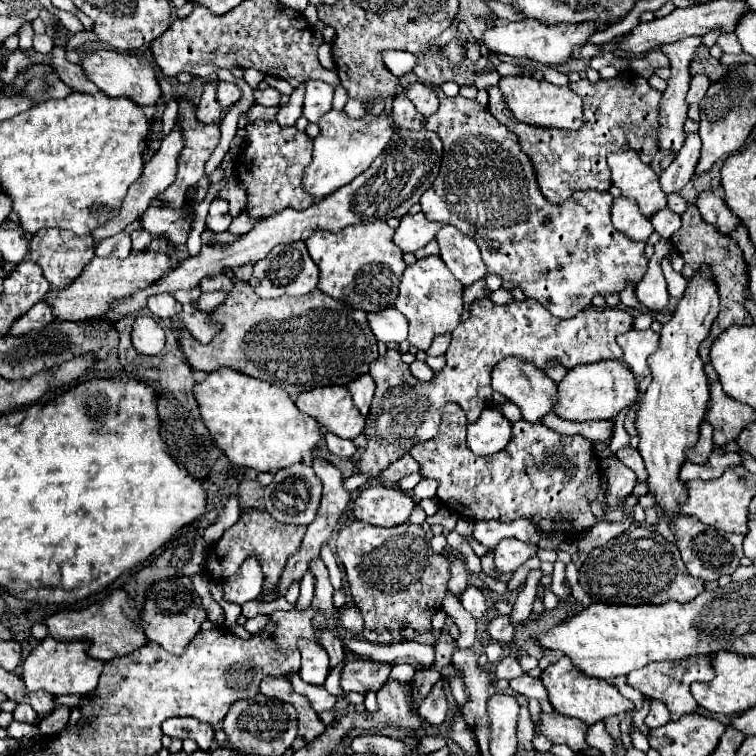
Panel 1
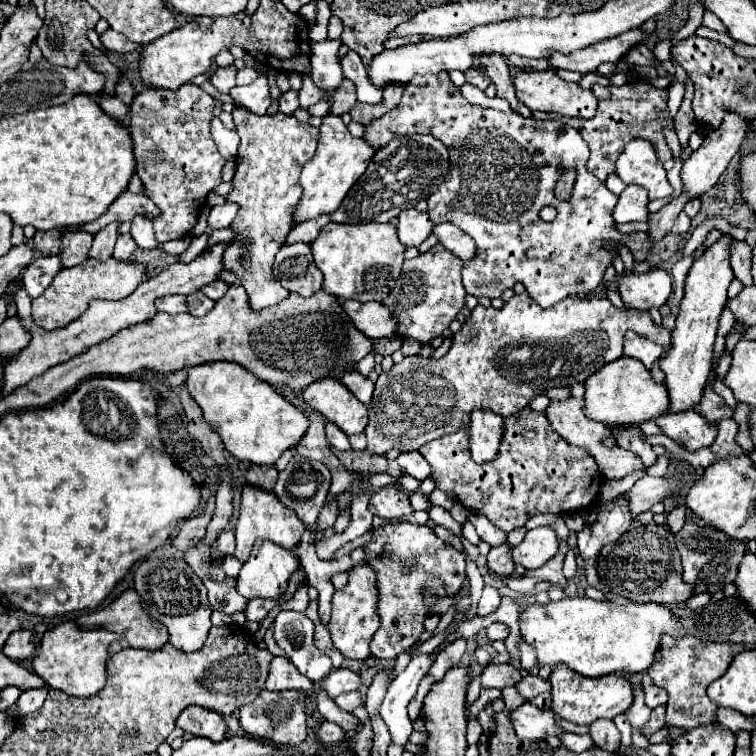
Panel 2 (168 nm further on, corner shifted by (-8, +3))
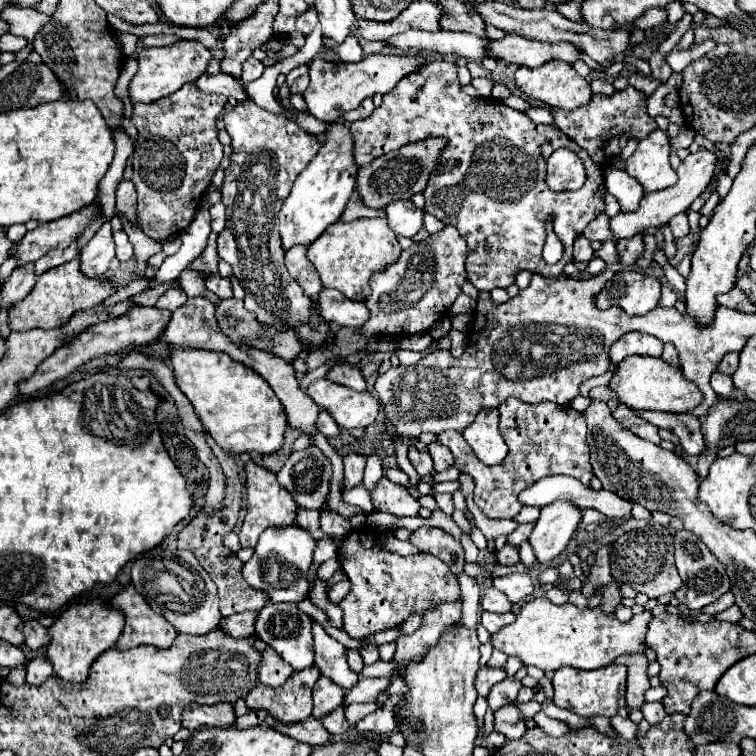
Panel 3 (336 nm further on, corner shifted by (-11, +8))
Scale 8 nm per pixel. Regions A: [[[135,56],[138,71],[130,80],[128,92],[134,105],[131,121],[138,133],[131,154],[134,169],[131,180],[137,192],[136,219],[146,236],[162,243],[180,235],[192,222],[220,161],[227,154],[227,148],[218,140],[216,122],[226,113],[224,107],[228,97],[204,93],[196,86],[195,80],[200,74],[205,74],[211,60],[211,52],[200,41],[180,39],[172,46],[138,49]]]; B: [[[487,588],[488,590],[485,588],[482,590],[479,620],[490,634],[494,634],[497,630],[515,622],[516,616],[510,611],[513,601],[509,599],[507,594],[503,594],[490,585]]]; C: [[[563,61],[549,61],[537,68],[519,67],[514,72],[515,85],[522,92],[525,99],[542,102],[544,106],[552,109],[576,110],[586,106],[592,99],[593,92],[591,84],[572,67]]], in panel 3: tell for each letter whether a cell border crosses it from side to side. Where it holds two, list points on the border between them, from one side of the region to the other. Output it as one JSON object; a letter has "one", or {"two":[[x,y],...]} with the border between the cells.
{"A":{"two":[[194,83],[187,82],[169,95],[148,103],[133,103]]},"B":{"two":[[480,611],[496,612],[511,611]]},"C":"one"}

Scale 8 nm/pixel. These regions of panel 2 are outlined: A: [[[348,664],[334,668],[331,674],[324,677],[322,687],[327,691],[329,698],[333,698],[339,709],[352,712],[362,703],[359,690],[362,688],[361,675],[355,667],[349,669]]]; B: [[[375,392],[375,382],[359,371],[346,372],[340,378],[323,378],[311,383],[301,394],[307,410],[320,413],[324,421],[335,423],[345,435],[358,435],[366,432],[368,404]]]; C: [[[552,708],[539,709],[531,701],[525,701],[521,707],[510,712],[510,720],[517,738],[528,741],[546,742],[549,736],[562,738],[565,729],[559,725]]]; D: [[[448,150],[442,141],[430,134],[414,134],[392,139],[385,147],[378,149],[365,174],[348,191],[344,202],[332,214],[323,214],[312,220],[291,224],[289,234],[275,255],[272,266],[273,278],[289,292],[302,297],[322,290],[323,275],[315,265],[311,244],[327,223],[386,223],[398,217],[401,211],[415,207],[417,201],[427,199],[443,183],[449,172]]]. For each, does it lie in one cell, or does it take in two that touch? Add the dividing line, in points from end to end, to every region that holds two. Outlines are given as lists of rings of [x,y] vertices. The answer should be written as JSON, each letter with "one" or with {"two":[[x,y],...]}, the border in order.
{"A":{"two":[[358,690],[353,689],[340,693],[333,698]]},"B":{"two":[[340,378],[339,381],[358,400],[367,406]]},"C":"one","D":{"two":[[310,244],[298,241],[282,246]]}}

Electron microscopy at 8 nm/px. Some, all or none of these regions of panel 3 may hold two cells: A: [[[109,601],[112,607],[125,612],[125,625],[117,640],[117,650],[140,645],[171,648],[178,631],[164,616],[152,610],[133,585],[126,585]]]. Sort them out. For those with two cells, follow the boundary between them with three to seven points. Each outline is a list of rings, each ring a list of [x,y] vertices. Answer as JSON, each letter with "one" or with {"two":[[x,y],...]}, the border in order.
{"A":"one"}

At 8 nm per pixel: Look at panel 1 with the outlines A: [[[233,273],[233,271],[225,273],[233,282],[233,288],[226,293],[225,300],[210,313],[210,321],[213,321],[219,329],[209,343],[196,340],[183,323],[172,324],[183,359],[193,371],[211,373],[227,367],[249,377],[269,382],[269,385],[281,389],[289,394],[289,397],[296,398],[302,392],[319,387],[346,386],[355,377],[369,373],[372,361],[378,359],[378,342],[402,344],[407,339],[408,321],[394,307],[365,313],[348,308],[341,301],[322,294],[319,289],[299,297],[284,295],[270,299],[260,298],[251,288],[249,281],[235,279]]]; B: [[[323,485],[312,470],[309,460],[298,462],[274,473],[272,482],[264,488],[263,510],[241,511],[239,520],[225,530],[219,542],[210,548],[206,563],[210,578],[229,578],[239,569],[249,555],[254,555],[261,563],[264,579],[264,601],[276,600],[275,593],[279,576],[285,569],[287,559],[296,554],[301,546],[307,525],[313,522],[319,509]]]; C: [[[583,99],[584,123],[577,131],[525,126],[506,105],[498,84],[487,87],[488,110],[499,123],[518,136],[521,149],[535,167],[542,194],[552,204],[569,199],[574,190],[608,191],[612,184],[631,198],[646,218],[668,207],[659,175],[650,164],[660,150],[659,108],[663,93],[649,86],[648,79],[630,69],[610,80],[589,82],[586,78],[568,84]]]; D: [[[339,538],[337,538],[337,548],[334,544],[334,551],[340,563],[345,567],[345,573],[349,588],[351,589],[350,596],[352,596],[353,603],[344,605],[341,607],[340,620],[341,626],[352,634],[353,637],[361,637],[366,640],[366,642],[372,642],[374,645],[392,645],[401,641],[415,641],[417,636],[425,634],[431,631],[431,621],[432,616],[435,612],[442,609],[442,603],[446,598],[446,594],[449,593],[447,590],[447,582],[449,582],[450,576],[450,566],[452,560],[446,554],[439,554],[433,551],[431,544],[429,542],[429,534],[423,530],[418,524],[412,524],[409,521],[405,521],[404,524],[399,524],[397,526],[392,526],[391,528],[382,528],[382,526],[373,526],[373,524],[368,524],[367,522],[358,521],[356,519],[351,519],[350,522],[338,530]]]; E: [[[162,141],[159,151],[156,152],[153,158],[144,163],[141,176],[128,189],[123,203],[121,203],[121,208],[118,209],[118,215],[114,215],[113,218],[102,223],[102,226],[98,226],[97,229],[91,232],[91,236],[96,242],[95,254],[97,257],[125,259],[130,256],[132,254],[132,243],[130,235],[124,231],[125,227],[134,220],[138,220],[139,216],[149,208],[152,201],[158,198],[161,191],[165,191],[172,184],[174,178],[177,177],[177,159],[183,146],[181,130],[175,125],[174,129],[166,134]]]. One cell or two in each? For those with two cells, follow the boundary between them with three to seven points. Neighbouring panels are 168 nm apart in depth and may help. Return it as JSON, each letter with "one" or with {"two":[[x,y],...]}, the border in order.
{"A":{"two":[[366,313],[365,322],[377,342]]},"B":{"two":[[263,509],[268,511],[278,521],[306,526]]},"C":{"two":[[649,164],[645,163],[632,148],[610,152],[605,160],[610,171],[612,183]]},"D":{"two":[[353,602],[363,619],[360,636]]},"E":{"two":[[123,231],[117,232],[96,243]]}}

